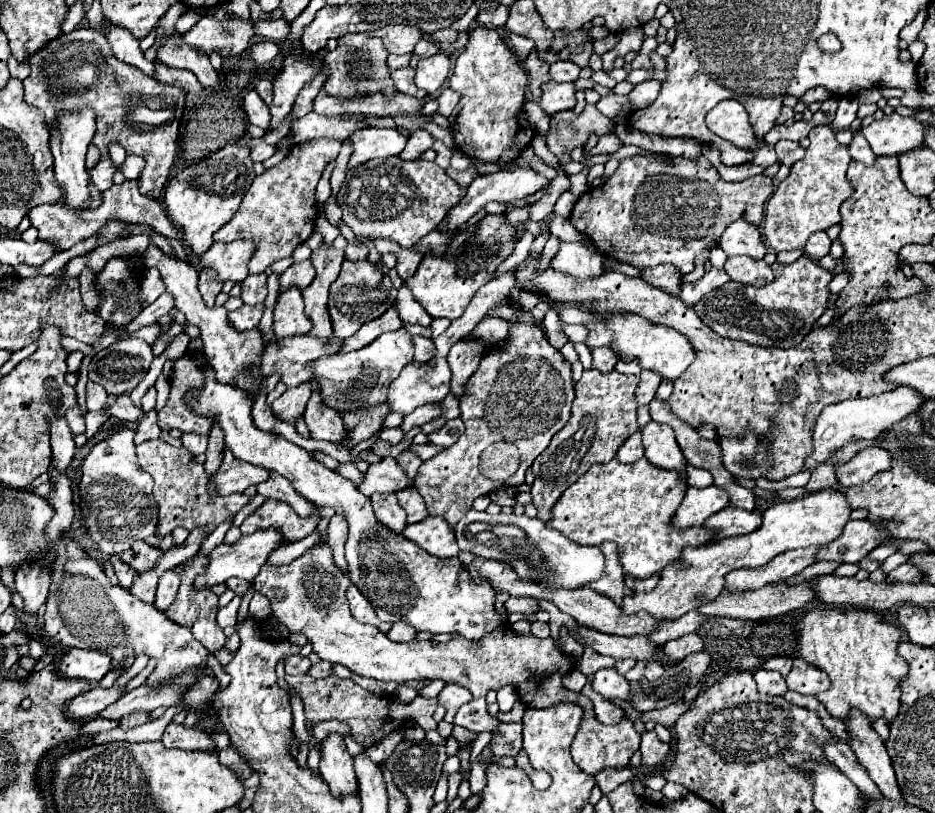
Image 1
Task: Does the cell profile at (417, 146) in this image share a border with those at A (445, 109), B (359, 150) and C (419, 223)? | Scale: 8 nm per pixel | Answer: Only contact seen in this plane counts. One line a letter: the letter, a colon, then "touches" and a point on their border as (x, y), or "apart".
A: apart
B: touches (404, 146)
C: touches (407, 159)

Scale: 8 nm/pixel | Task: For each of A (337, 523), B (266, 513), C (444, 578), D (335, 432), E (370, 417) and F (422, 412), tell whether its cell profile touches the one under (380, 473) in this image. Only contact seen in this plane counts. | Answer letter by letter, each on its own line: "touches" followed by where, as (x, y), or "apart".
A: apart
B: apart
C: touches (360, 492)
D: apart
E: apart
F: apart

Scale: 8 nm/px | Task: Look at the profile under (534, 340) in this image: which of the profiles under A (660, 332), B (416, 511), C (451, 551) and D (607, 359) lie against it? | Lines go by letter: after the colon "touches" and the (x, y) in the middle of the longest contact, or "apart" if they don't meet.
A: apart
B: touches (422, 499)
C: touches (444, 519)
D: apart

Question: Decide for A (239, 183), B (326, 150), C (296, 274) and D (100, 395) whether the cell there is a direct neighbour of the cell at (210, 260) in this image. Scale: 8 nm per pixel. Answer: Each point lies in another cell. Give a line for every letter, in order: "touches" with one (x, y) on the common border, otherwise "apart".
A: touches (207, 249)
B: touches (241, 239)
C: apart
D: apart

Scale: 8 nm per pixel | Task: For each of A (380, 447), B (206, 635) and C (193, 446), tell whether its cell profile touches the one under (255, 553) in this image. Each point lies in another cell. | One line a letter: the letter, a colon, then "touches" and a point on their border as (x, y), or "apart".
A: apart
B: touches (198, 574)
C: apart

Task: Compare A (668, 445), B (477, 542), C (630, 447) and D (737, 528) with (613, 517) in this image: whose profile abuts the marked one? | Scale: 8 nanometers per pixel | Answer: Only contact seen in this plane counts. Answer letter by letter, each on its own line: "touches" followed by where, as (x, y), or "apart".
A: touches (664, 469)
B: touches (568, 538)
C: touches (628, 462)
D: touches (708, 531)

